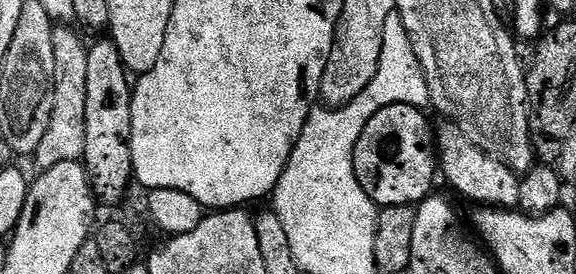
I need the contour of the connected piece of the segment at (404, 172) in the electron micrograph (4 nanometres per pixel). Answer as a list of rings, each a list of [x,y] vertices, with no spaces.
[[[409,104],[386,106],[386,110],[378,110],[370,122],[366,122],[366,130],[362,130],[362,138],[354,146],[354,170],[362,190],[381,209],[390,206],[410,204],[419,205],[421,200],[427,200],[433,191],[432,179],[438,176],[438,153],[434,139],[434,124],[424,117],[421,109]]]

